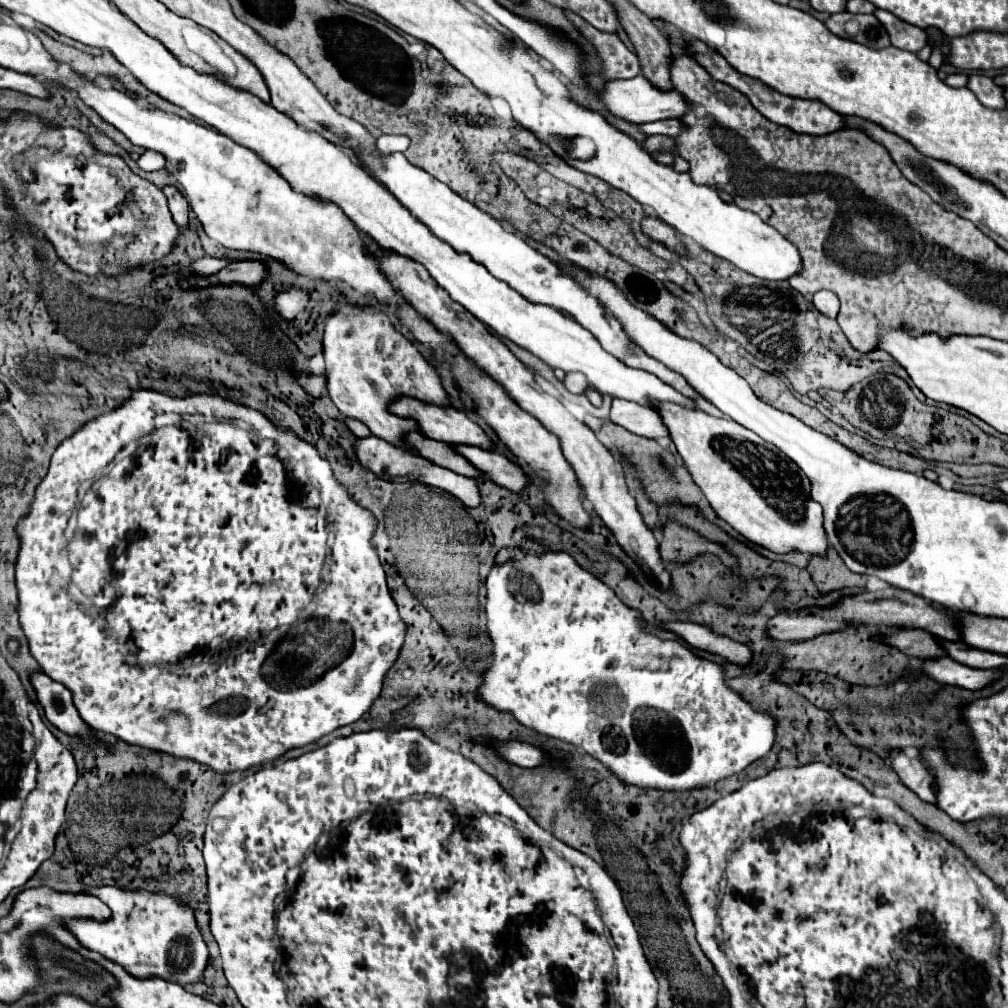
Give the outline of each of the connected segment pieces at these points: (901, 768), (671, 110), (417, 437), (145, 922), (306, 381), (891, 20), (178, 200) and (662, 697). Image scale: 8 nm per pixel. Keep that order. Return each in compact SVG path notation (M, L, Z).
M895 749L889 753L891 759L891 767L897 771L897 775L901 777L901 781L915 791L923 801L927 803L935 803L935 795L933 795L933 777L929 775L929 771L923 767L923 763L915 757L915 759L907 759L905 751Z
M643 75L607 83L605 93L603 93L603 103L613 115L623 117L633 123L651 123L659 119L673 119L673 117L681 117L689 109L689 101L679 91L675 89L661 91L659 87L653 87L653 83L647 83Z
M411 431L407 435L407 439L409 439L407 443L417 449L417 455L429 459L431 463L441 465L441 467L449 467L451 471L457 471L459 475L485 479L485 475L481 475L481 471L477 471L477 467L469 465L469 461L465 461L463 455L457 455L455 445L449 445L443 441L433 441L433 439L421 435L419 431Z
M87 885L81 893L101 897L111 909L111 917L105 921L89 917L63 919L63 925L85 949L97 951L105 959L119 963L137 979L161 977L179 983L181 987L199 981L209 963L209 949L201 937L193 909L181 897L173 897L165 891L129 891L115 885Z
M299 375L299 383L313 397L321 397L325 393L325 377L321 375Z
M877 9L875 15L885 25L893 47L917 53L917 51L921 51L927 45L927 33L923 29L913 27L913 25L897 19L893 13L889 13L885 9Z
M165 185L163 187L163 193L165 193L167 201L169 201L169 209L173 213L175 223L179 223L179 227L187 227L187 213L189 213L187 199L173 185Z
M545 551L545 553L525 553L521 559L509 559L503 563L495 563L487 575L487 637L491 639L491 665L481 677L477 699L497 711L511 713L521 725L533 729L541 735L561 739L575 747L583 747L587 755L601 761L621 783L635 785L639 789L661 789L661 791L691 791L699 787L707 787L717 783L729 775L743 771L747 765L765 757L775 743L775 717L769 711L755 709L741 693L727 687L727 669L721 663L695 655L691 649L685 649L677 639L659 639L653 635L641 613L637 609L625 607L619 601L615 591L607 587L601 579L585 571L569 553L565 551Z

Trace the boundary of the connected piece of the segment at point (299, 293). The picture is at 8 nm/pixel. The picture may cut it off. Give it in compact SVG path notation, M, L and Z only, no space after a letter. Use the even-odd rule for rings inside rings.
M289 289L289 291L283 291L283 293L279 293L277 295L277 299L275 299L275 309L277 309L277 313L283 317L283 319L287 319L287 321L291 321L291 319L295 319L297 317L297 313L301 313L303 309L305 309L305 305L308 304L309 301L309 292L305 291L305 289Z

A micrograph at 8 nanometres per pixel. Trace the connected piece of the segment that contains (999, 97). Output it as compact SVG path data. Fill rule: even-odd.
M973 73L969 75L969 83L967 87L975 93L975 97L989 109L1005 109L1005 97L1001 87L997 87L993 83L993 79L989 79L987 75L979 75Z

